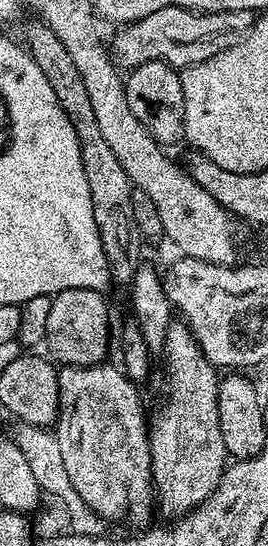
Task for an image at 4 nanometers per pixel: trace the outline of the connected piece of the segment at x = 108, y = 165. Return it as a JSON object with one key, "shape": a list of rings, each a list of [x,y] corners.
{"shape":[[[36,23],[28,33],[26,48],[31,53],[34,63],[42,67],[42,75],[46,75],[50,87],[54,87],[54,95],[58,95],[58,103],[62,111],[66,111],[78,135],[82,171],[86,171],[86,183],[90,183],[90,203],[94,203],[94,223],[98,223],[98,235],[102,239],[102,247],[112,269],[112,280],[116,283],[131,282],[141,264],[140,245],[142,246],[138,223],[134,223],[132,181],[126,175],[122,163],[118,163],[118,155],[110,151],[106,138],[102,136],[102,130],[98,128],[98,118],[94,116],[94,106],[90,104],[90,95],[86,91],[86,83],[82,83],[78,67],[74,67],[74,59],[70,59],[70,51],[62,47],[58,35],[54,35],[49,25]]]}

